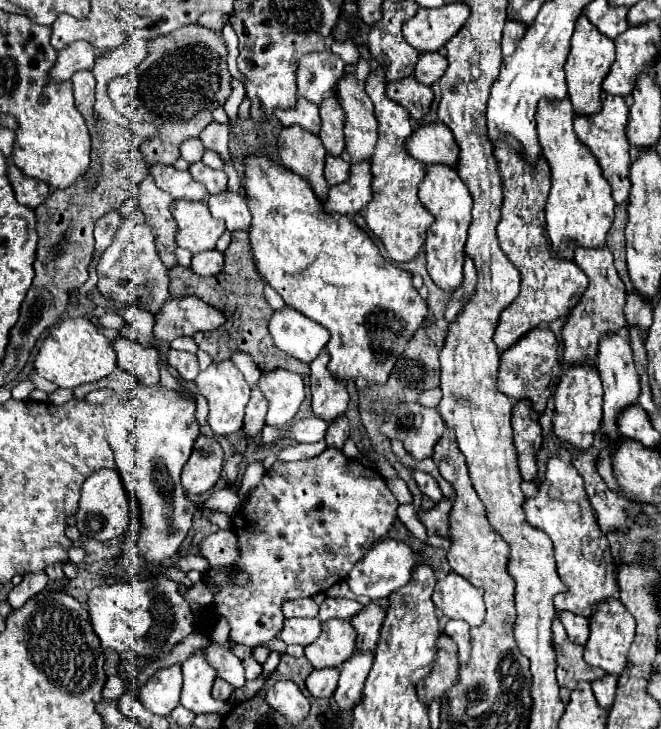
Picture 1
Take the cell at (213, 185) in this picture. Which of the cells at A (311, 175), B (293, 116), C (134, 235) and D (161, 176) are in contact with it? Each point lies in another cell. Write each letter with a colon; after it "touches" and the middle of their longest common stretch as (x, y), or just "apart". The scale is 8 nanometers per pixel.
A: apart
B: apart
C: apart
D: touches (199, 182)

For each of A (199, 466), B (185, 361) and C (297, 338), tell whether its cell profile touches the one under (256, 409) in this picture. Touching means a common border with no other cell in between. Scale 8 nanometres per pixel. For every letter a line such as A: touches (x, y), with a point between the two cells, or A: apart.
A: apart
B: apart
C: apart

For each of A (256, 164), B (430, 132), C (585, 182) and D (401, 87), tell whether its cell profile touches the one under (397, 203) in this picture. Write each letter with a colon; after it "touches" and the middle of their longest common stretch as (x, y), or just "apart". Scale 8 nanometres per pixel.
A: touches (390, 259)
B: touches (410, 152)
C: apart
D: touches (398, 103)

